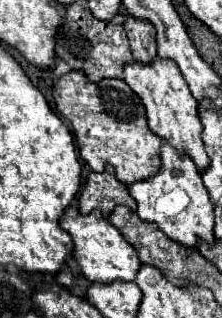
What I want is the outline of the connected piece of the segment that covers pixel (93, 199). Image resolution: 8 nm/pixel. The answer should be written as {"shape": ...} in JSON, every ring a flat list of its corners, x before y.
{"shape":[[108,165,102,173,90,173,80,197,78,197,78,209,82,215,88,215,92,209,100,209,104,217,112,213,116,205,126,205,130,209,136,209,136,201,130,197,126,185,114,177,114,169]]}

